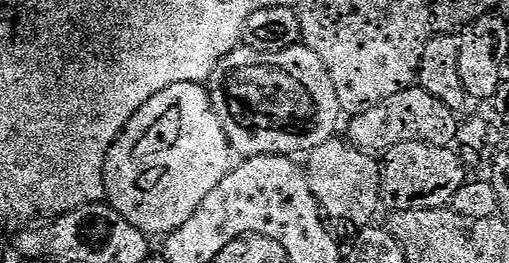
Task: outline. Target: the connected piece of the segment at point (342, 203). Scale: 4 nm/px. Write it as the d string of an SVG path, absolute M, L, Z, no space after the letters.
M333 137L321 145L317 145L312 151L306 152L305 170L309 189L313 197L319 203L319 210L328 220L348 219L355 223L367 211L367 202L376 198L379 192L379 168L370 154L352 147L350 142L342 138Z

